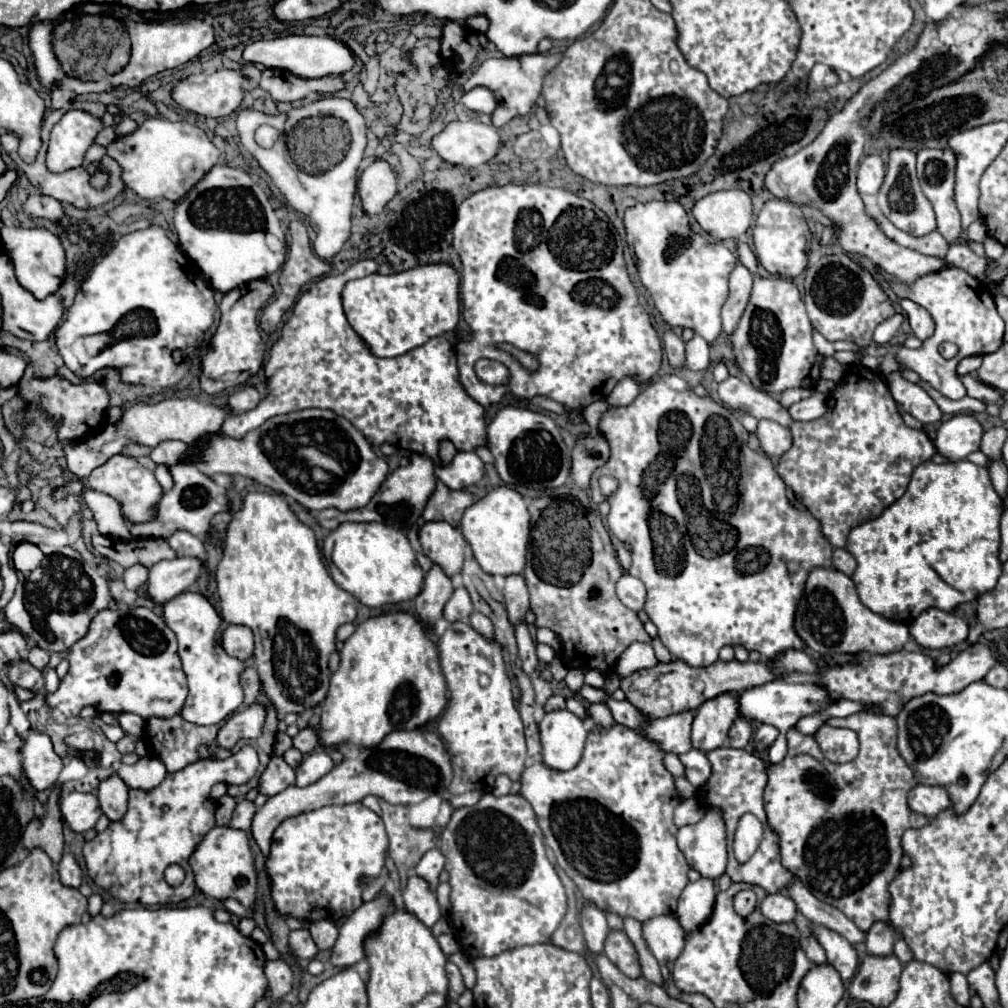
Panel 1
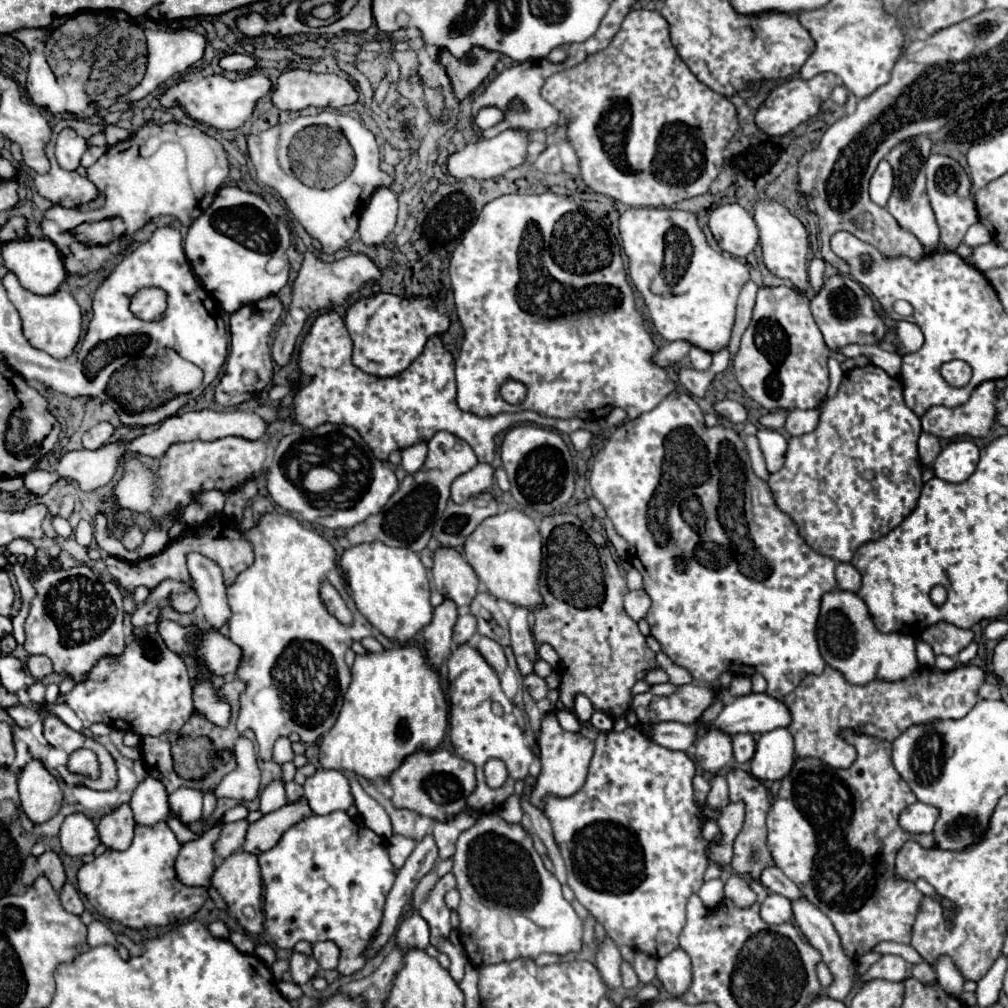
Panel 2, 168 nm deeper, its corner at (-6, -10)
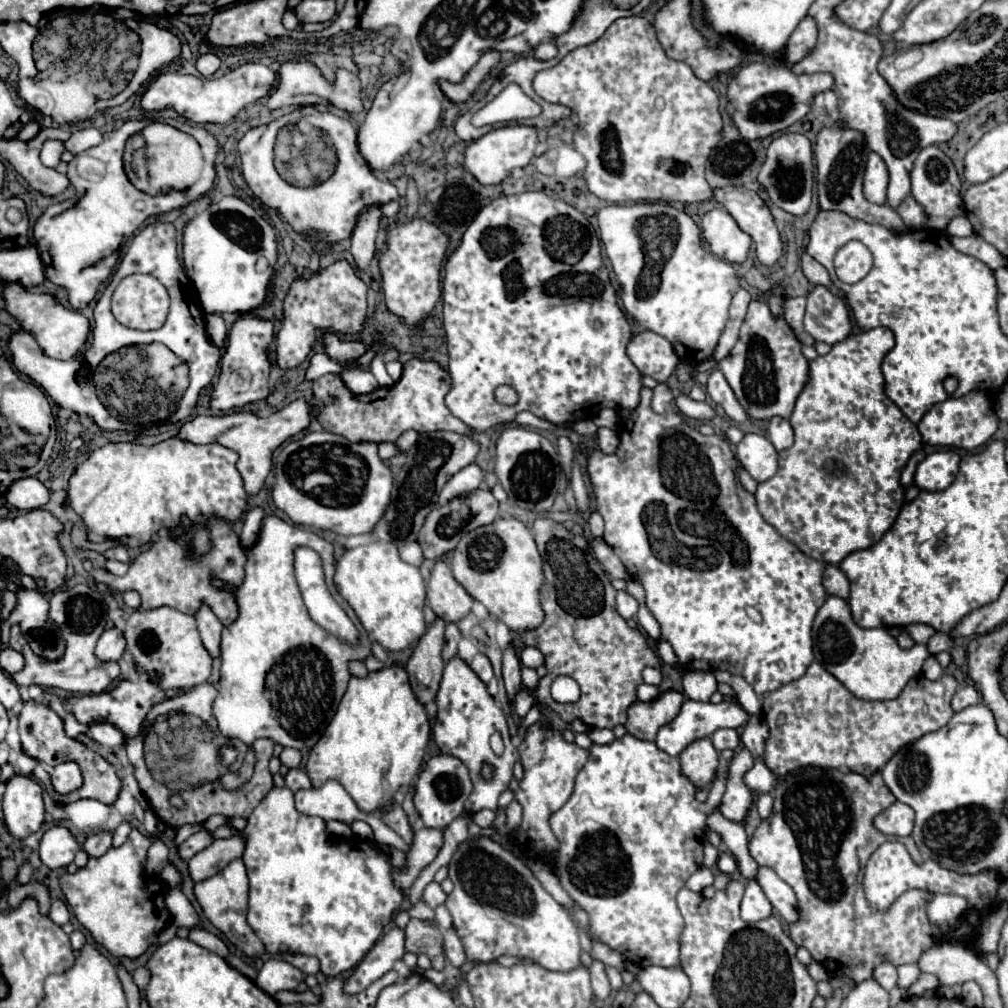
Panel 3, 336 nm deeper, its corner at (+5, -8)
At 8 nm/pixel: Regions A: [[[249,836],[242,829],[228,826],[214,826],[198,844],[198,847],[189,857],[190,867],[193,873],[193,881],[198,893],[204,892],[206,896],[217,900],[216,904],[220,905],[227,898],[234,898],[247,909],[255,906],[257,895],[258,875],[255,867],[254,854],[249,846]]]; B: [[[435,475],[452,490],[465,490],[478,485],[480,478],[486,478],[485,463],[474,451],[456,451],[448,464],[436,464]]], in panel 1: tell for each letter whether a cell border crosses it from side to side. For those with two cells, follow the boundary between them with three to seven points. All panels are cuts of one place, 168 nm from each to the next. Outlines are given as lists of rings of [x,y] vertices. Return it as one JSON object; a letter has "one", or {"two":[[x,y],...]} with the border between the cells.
{"A":"one","B":"one"}

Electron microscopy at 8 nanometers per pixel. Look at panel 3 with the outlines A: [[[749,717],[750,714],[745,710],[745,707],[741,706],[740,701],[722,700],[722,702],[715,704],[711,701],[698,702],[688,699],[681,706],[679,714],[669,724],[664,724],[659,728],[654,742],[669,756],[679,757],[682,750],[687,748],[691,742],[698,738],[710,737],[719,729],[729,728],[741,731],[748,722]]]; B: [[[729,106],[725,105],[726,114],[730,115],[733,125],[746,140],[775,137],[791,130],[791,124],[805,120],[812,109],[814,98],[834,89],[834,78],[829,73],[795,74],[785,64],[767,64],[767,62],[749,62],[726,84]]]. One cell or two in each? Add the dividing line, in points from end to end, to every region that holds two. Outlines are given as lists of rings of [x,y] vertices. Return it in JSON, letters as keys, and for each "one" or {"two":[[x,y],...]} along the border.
{"A":"one","B":"one"}

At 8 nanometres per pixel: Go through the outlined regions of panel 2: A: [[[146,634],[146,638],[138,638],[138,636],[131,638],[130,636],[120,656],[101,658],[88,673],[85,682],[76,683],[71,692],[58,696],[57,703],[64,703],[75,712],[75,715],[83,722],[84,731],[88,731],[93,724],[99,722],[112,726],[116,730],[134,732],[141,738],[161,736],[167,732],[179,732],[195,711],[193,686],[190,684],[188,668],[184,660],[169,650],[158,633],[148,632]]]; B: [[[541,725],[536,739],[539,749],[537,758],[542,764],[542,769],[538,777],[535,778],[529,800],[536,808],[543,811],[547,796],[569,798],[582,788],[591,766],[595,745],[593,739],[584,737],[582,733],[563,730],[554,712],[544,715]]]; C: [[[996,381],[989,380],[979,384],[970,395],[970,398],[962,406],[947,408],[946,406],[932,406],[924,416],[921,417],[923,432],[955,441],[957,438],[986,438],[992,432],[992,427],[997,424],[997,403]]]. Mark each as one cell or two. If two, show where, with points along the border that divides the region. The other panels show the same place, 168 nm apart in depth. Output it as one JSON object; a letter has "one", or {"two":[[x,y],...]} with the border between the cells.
{"A":"one","B":"one","C":"one"}

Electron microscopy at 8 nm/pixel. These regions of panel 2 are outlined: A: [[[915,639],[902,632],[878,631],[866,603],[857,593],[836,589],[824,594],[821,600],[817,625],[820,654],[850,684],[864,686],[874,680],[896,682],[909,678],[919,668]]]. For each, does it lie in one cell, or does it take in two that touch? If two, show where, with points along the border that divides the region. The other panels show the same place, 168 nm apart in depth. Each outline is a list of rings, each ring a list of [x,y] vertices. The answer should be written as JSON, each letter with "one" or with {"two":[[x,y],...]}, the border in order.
{"A":"one"}

